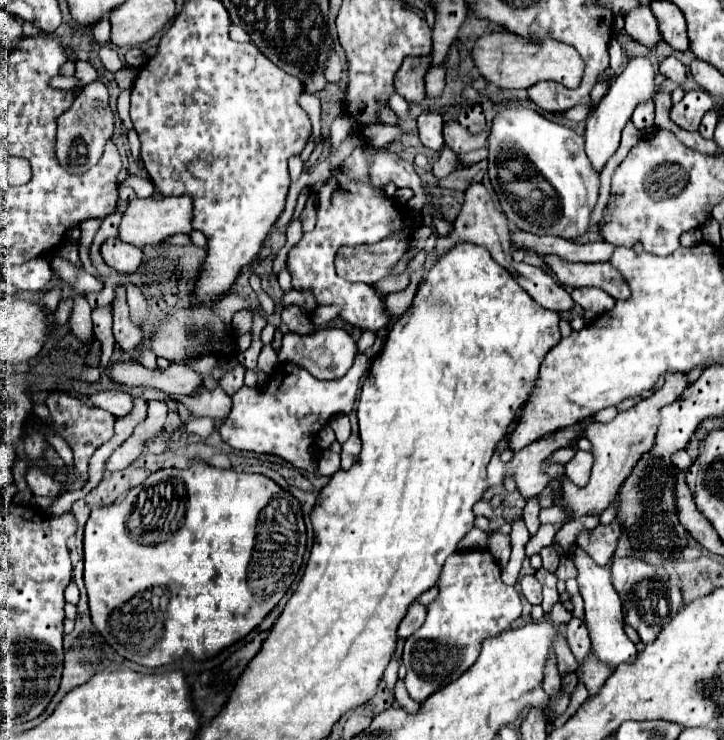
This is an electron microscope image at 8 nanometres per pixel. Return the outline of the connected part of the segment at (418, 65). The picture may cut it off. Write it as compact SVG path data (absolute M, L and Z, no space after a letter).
M428 53L426 57L408 57L398 69L394 77L394 87L406 101L420 103L426 97L424 75L430 67L430 61L432 61L432 53Z

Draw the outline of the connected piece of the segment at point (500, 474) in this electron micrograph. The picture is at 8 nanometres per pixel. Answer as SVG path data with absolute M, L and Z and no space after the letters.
M572 425L572 427L564 427L562 431L556 431L556 433L552 433L550 437L544 437L544 439L540 439L540 441L536 441L536 443L524 447L524 449L518 451L518 453L512 457L512 461L508 461L508 463L502 463L502 461L498 459L498 455L494 455L492 461L490 461L490 465L488 465L488 485L492 487L492 485L502 483L506 469L510 469L510 471L514 473L516 483L518 483L520 495L522 495L526 501L532 499L532 497L536 497L550 481L554 481L556 477L564 475L564 465L562 465L562 463L546 463L546 461L552 457L554 451L558 451L558 449L562 449L562 447L574 445L582 435L584 435L584 433L582 433L582 427L580 427L580 425Z

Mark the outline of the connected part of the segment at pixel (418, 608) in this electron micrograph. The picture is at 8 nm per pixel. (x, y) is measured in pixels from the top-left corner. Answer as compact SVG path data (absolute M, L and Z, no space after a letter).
M414 601L414 603L412 603L412 607L408 609L406 617L402 619L400 627L398 627L398 635L400 635L400 637L404 637L404 639L406 639L406 637L410 637L416 629L420 629L420 627L422 627L424 617L426 617L426 607L422 607L422 603Z

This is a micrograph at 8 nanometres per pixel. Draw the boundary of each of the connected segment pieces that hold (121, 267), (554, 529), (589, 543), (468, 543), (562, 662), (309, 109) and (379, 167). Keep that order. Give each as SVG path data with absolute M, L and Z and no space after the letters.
M120 237L106 239L102 243L100 253L108 267L112 267L124 275L134 273L138 269L138 265L142 263L142 251L130 243L124 243Z
M540 525L540 529L536 531L534 537L530 537L530 541L526 543L526 557L538 555L544 547L552 545L554 535L560 531L560 525Z
M614 519L608 525L600 523L592 531L582 531L576 539L576 545L584 553L588 553L592 561L596 561L596 565L608 565L614 555L620 533L622 533L622 525L618 525L618 519Z
M472 529L458 545L460 551L470 551L470 549L486 549L486 533L480 529Z
M562 637L562 641L558 641L558 645L554 649L556 649L556 655L558 655L558 669L560 669L562 677L566 673L572 673L572 671L578 669L578 661L574 659L574 655L572 655L572 651L568 647L566 637Z
M300 93L298 97L298 105L308 113L310 121L312 121L312 129L314 129L315 148L320 142L320 99L312 93Z
M374 151L372 163L370 163L370 183L374 187L384 187L386 183L396 183L396 187L410 187L414 189L414 197L410 201L412 211L420 211L428 201L432 201L432 195L424 191L424 185L420 177L416 175L414 167L404 161L402 157L390 157L386 151Z

